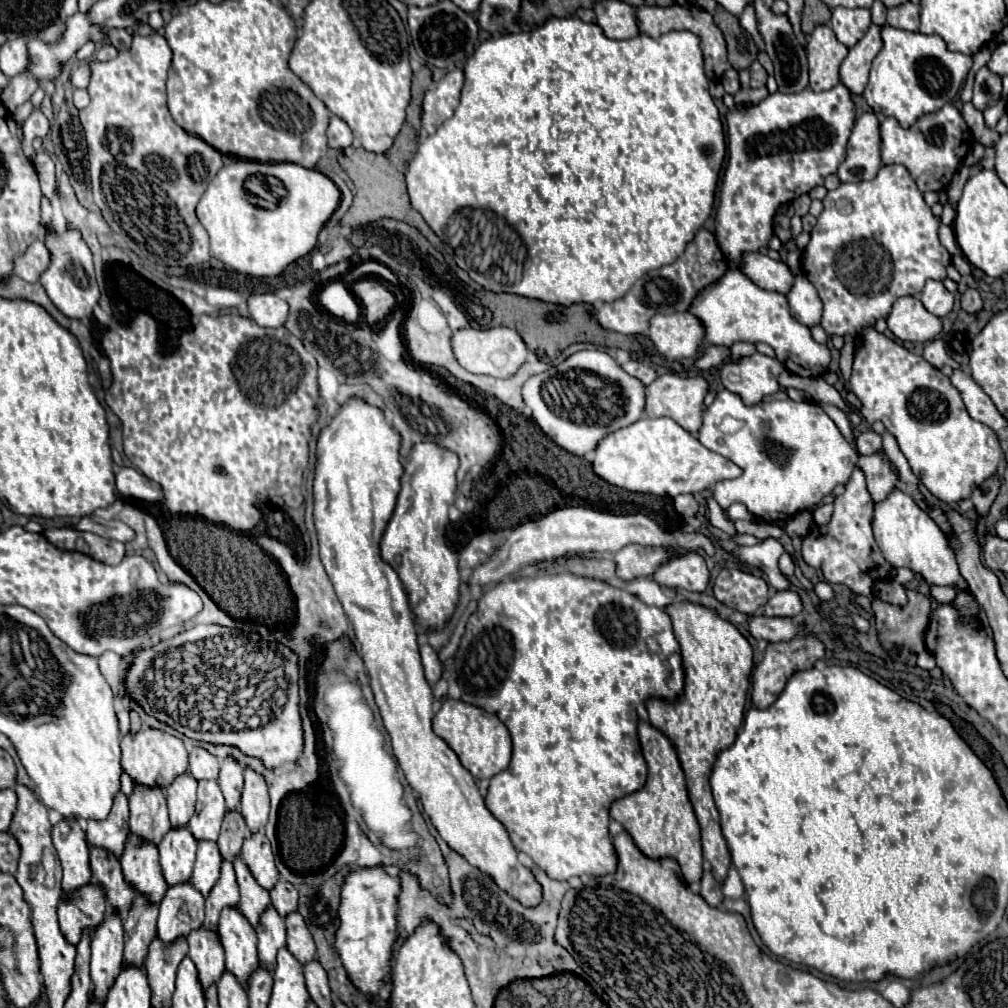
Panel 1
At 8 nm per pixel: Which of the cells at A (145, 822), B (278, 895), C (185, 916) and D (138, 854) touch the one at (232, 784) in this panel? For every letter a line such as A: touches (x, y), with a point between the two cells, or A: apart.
A: apart
B: apart
C: apart
D: apart

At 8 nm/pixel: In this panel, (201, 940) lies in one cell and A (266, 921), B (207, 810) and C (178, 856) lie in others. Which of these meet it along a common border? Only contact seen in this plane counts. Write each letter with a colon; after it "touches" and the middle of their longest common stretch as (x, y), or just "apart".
A: apart
B: apart
C: apart

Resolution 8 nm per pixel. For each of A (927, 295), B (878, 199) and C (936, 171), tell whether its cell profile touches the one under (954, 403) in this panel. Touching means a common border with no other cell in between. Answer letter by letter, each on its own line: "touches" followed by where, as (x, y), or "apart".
A: apart
B: touches (863, 328)
C: apart

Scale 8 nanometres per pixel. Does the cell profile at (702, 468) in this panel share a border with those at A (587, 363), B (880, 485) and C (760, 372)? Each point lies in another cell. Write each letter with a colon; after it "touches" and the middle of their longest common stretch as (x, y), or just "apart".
A: touches (614, 431)
B: apart
C: apart

